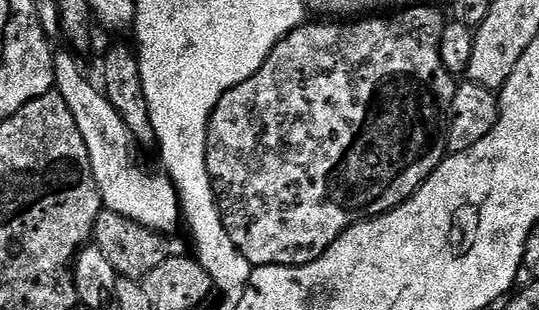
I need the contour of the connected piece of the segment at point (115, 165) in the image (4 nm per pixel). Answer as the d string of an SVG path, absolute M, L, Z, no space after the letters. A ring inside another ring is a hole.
M56 53L55 92L60 93L66 99L70 111L74 111L74 123L78 123L82 139L86 139L86 151L90 151L90 163L100 188L100 197L104 201L104 209L114 211L126 219L134 219L134 223L153 229L156 233L172 235L182 225L182 206L176 186L163 172L151 173L136 162L136 138L126 127L122 115L118 115L114 103L110 103L107 92L84 74L79 59L75 57L77 54L72 53Z

